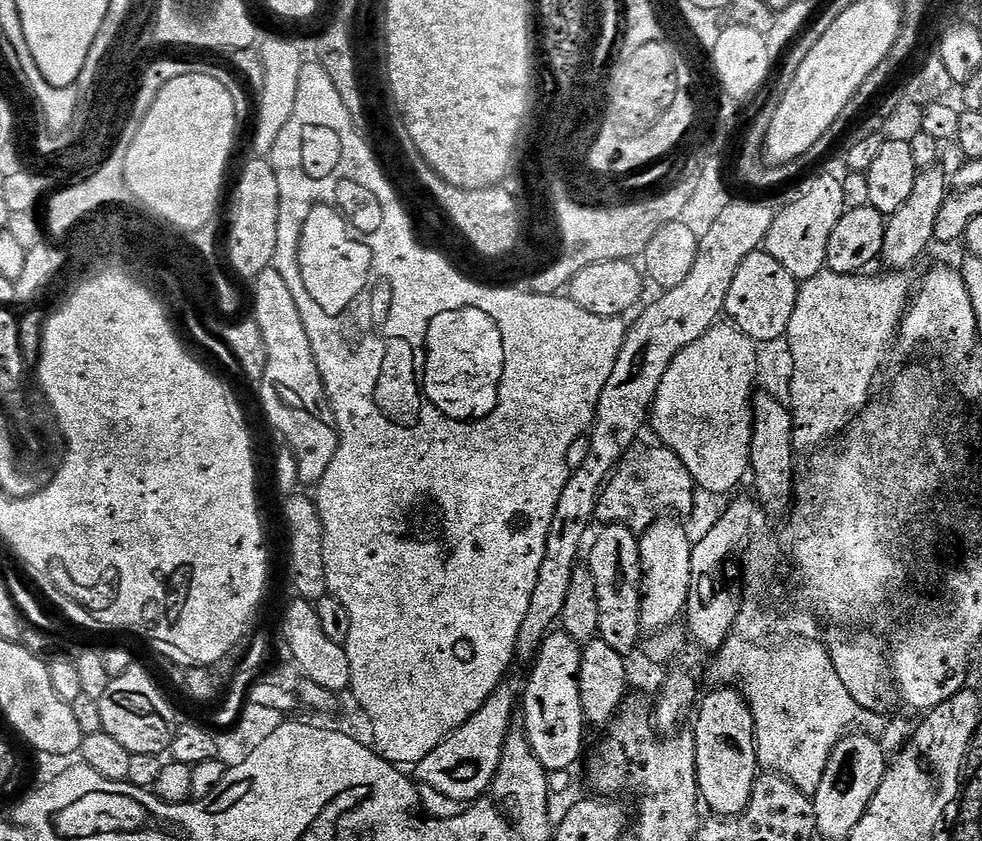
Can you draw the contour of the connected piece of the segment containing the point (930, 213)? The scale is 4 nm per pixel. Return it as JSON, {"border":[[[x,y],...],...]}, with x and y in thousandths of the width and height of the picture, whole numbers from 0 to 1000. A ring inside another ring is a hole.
{"border":[[[943,200],[933,206],[931,226],[927,226],[927,235],[914,245],[912,252],[903,258],[900,268],[900,287],[896,298],[896,309],[901,320],[925,321],[929,313],[951,290],[951,269],[955,264],[955,250],[959,250],[959,240],[967,232],[967,214],[961,208],[960,200]]]}

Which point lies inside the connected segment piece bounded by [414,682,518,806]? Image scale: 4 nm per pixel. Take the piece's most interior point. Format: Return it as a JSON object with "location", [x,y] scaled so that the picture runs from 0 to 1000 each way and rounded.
{"location":[469,913]}

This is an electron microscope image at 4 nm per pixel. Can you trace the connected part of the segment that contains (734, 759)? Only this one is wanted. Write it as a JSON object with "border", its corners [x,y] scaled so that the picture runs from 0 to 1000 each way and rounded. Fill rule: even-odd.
{"border":[[[733,816],[711,837],[713,848],[709,851],[707,869],[709,873],[709,929],[713,941],[713,950],[718,957],[726,961],[733,973],[748,973],[760,963],[766,948],[766,941],[772,926],[770,907],[770,869],[764,839],[758,834],[756,824],[745,816]]]}

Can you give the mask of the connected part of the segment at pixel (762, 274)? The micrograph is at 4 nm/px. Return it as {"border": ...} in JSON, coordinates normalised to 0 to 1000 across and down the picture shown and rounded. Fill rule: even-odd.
{"border":[[[771,297],[765,300],[752,316],[747,335],[743,335],[743,350],[739,350],[737,369],[740,379],[756,391],[768,405],[792,403],[799,398],[809,371],[812,333],[807,329],[783,300]]]}

